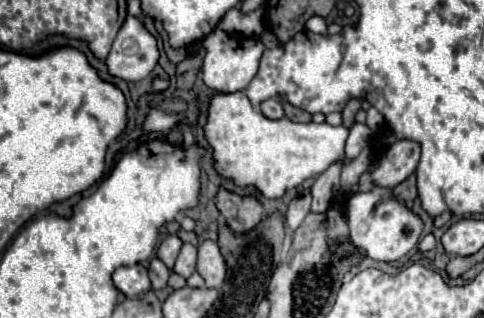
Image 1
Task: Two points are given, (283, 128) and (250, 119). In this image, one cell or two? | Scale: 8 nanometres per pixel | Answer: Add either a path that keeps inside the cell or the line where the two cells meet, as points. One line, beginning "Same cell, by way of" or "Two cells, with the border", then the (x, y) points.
Same cell, by way of (264, 133)

